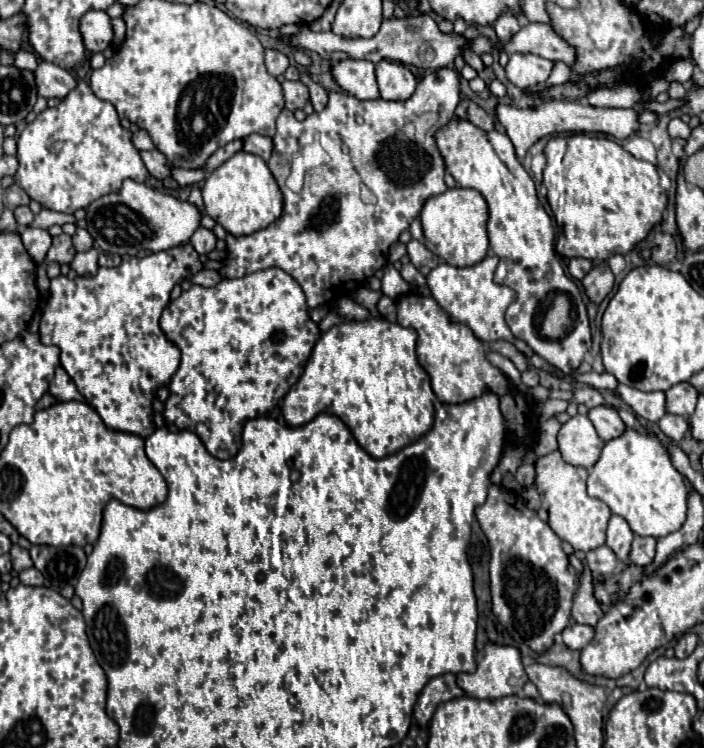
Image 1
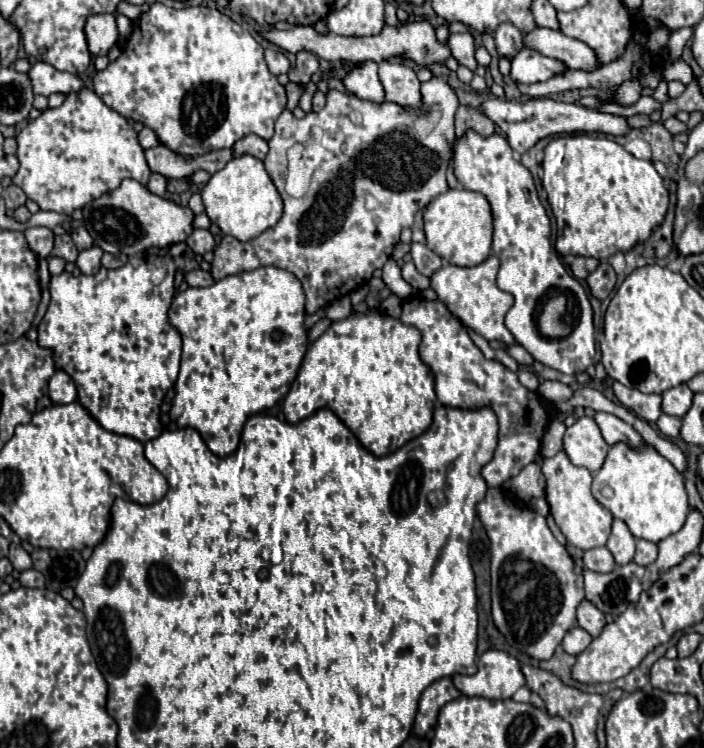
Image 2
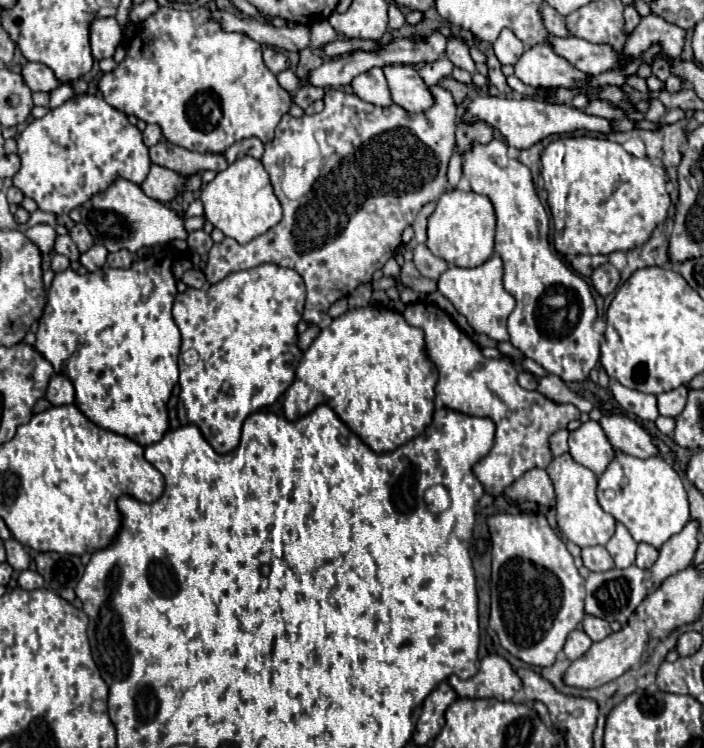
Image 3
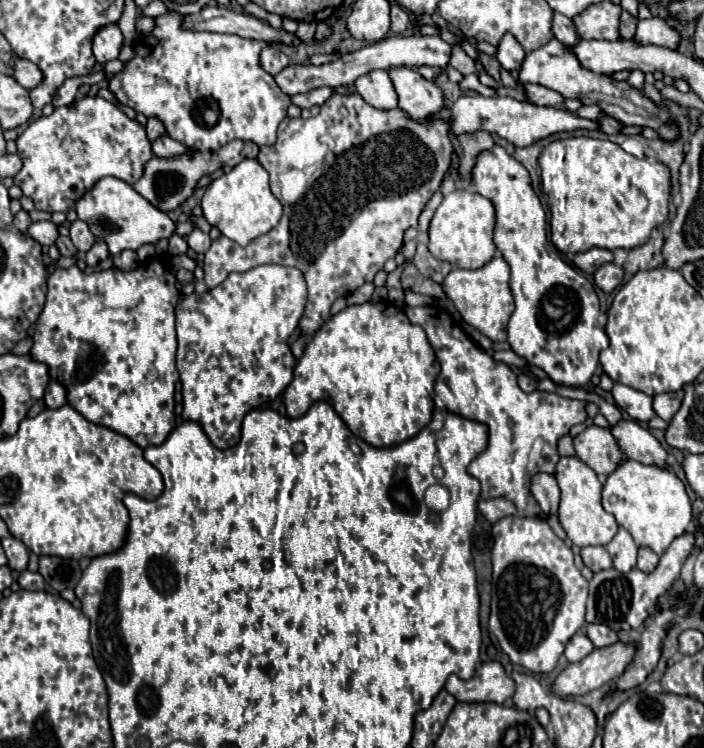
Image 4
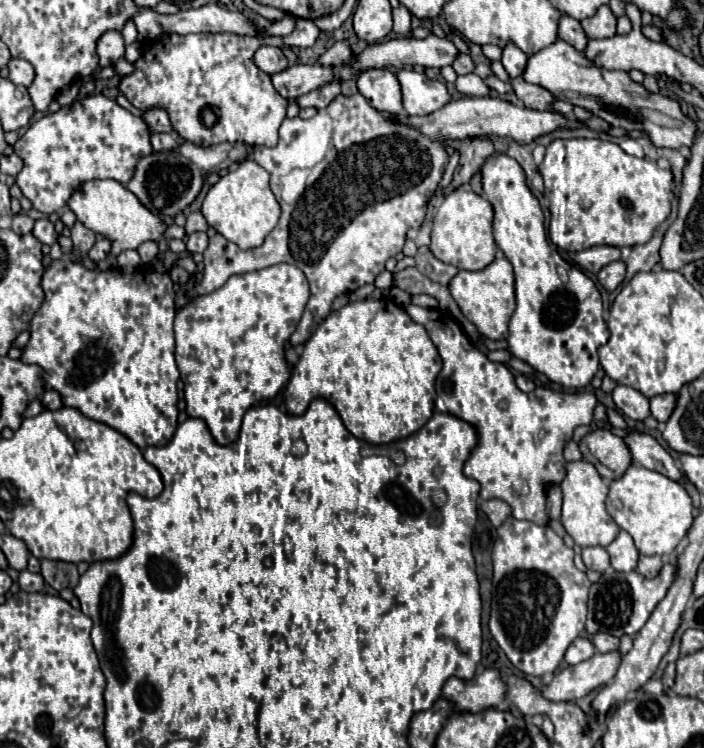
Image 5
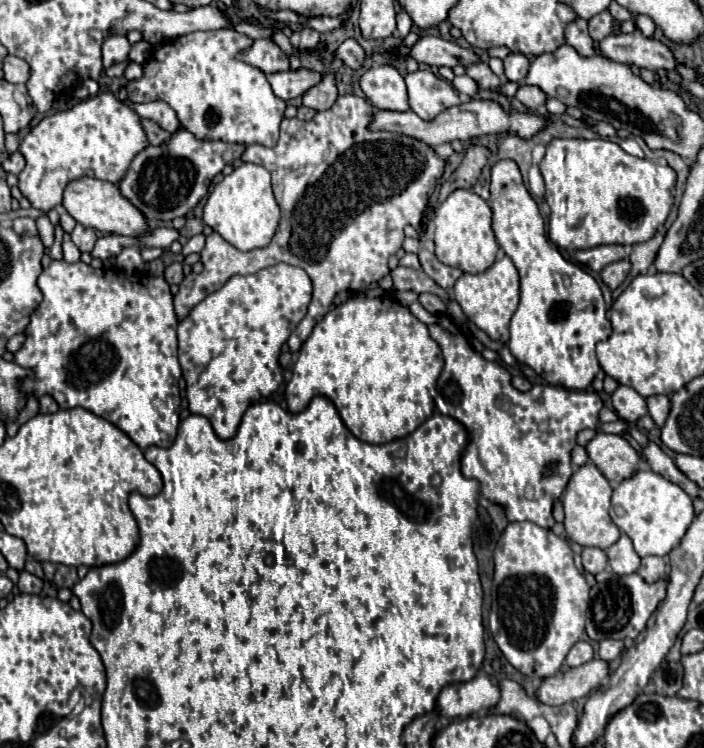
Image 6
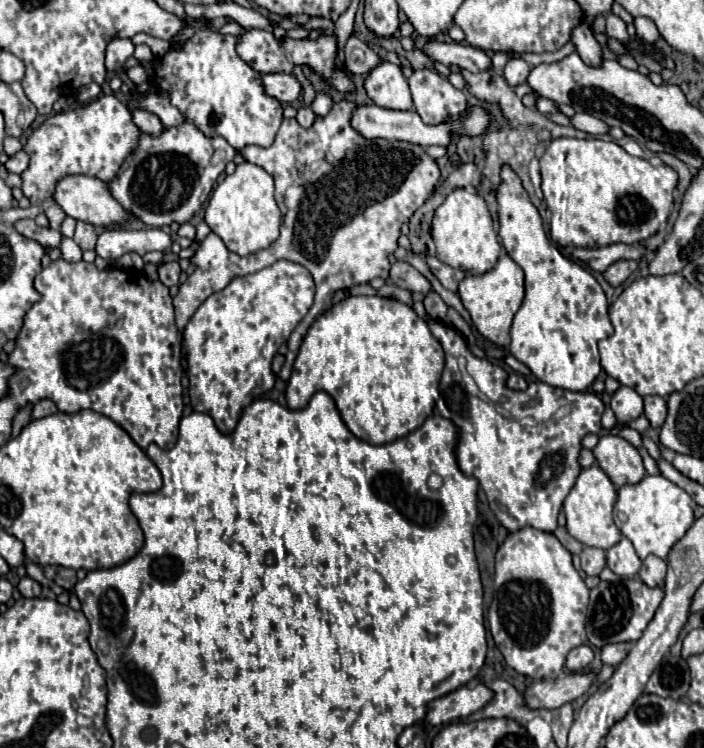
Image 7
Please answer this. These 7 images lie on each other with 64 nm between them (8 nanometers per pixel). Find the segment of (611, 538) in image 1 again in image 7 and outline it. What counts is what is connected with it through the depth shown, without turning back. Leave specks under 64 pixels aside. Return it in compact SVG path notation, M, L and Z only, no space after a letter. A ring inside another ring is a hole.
M622 538L618 544L606 550L606 560L608 560L608 568L622 578L636 576L642 564L642 560L636 556L634 546L628 538Z

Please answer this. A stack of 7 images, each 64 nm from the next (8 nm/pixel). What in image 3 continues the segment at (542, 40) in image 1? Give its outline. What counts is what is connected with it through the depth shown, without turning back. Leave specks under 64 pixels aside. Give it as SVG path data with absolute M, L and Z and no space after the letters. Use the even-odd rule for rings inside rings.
M548 34L546 44L550 44L558 56L566 58L574 68L578 68L580 72L588 76L614 70L620 60L620 52L614 52L610 46L590 44L586 40L572 38L572 36L558 38L558 36Z

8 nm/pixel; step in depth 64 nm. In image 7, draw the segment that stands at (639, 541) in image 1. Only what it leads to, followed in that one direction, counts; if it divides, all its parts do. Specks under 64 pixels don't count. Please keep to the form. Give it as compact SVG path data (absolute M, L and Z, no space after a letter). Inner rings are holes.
M648 556L644 562L642 562L642 568L638 572L638 576L642 578L644 584L648 586L662 586L664 580L666 580L666 560L658 558L658 556Z

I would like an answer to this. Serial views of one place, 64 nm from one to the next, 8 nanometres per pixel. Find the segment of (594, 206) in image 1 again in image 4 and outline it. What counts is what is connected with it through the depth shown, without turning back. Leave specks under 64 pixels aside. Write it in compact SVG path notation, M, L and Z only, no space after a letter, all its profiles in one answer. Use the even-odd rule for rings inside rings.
M570 137L550 142L540 154L542 186L548 194L548 206L552 212L550 228L554 246L564 252L586 252L590 248L636 248L642 246L650 232L668 218L670 204L670 170L660 162L636 158L624 152L610 140L596 140L590 137Z

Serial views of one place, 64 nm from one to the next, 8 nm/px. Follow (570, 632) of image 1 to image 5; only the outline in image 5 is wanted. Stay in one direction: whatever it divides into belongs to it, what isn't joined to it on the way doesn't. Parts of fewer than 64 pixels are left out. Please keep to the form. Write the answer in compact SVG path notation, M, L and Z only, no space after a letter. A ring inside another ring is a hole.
M576 638L576 640L568 646L568 652L566 652L564 660L566 660L568 664L578 664L578 662L588 660L594 652L596 652L596 648L594 648L594 644L592 644L588 638Z

